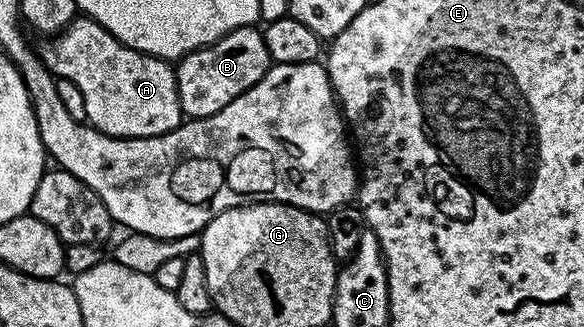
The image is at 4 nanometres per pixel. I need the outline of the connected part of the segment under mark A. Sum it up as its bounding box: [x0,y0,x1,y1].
[39,18,183,140]

